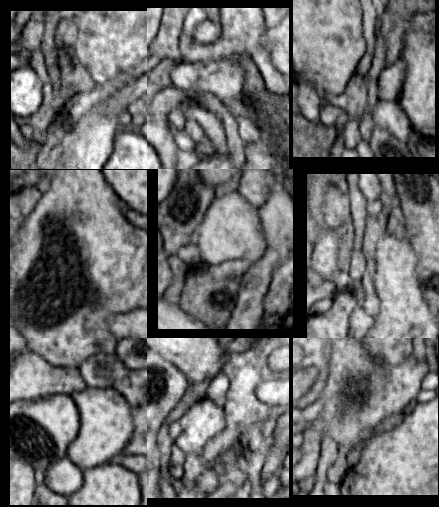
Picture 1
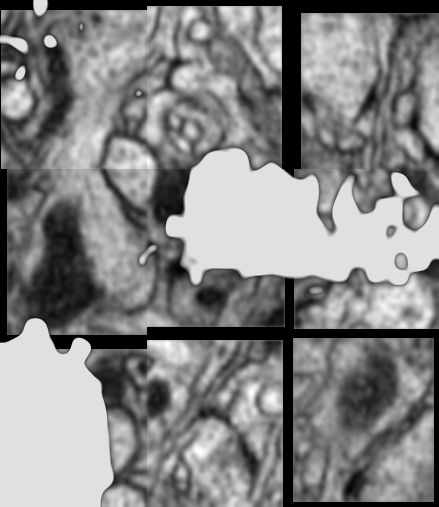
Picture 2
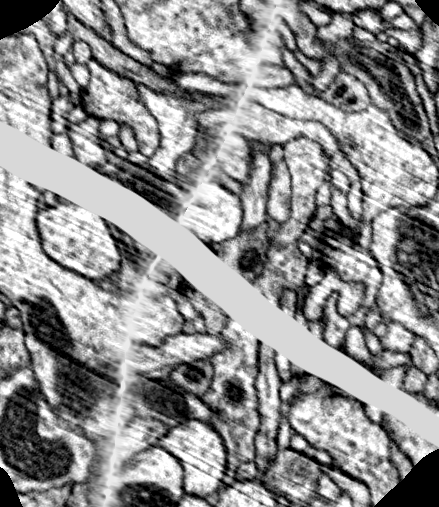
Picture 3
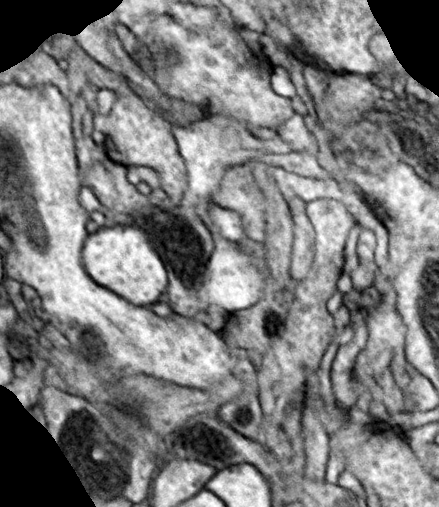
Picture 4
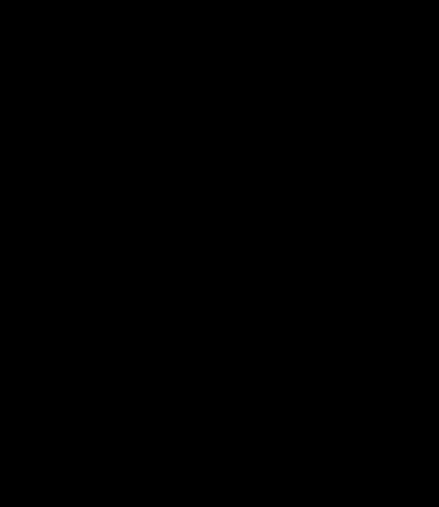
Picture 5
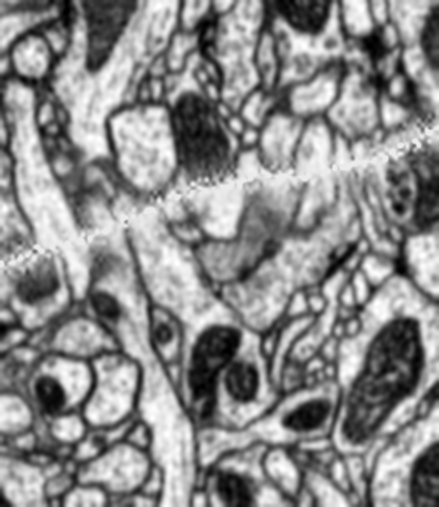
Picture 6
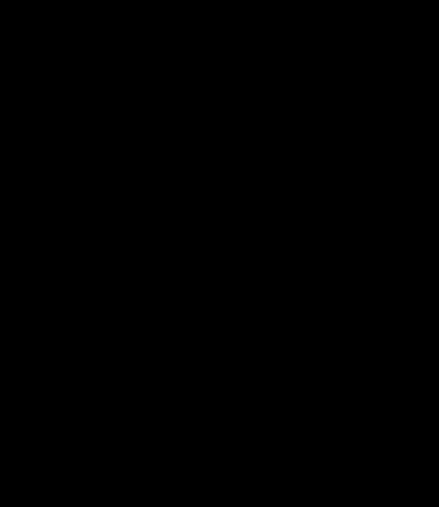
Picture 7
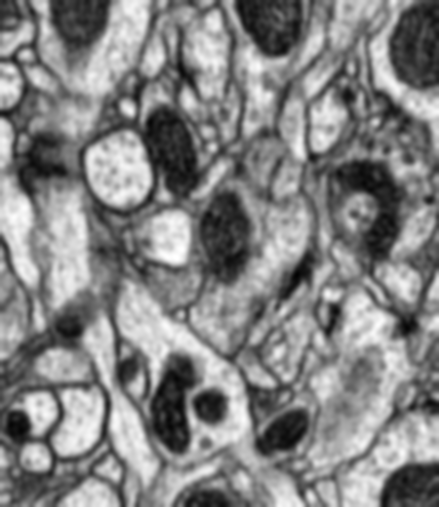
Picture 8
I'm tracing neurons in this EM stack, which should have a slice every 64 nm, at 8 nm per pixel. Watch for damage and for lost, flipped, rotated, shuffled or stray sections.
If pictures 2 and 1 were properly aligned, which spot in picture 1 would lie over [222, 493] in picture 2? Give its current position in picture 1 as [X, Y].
[217, 481]

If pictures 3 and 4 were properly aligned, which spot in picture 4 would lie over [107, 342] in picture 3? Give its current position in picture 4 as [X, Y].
[156, 365]

